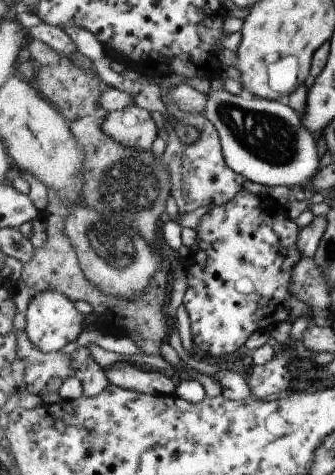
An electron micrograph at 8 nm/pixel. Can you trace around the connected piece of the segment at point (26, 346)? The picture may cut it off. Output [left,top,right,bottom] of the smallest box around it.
[17,329,76,395]

